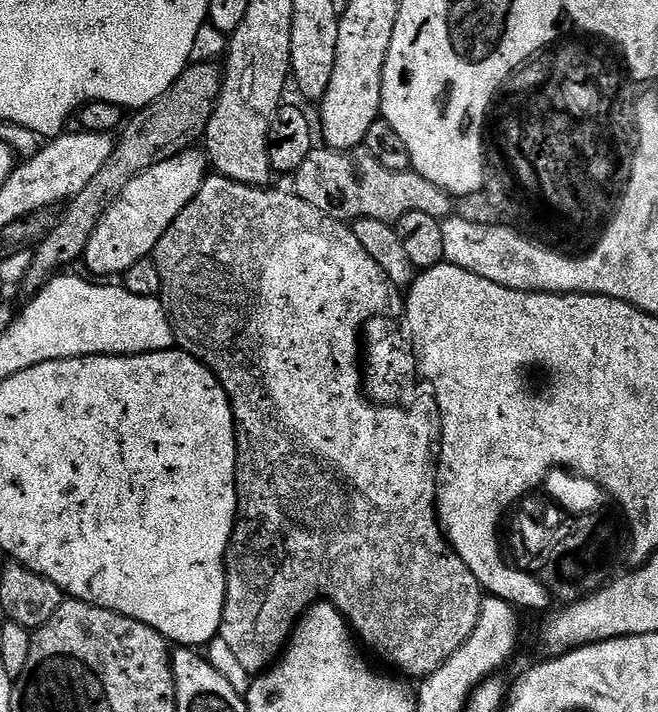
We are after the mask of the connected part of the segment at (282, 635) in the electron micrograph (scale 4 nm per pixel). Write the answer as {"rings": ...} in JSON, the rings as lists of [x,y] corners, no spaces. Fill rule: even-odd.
{"rings":[[[219,174],[209,175],[205,179],[204,185],[198,190],[196,197],[181,210],[178,218],[174,218],[170,230],[166,230],[166,234],[162,234],[162,238],[158,242],[154,259],[158,266],[158,274],[162,274],[162,290],[159,299],[164,301],[164,309],[168,312],[172,323],[172,333],[176,339],[175,347],[182,352],[188,352],[191,356],[196,356],[198,362],[205,364],[214,373],[222,390],[226,390],[226,394],[230,398],[232,417],[236,423],[236,525],[232,531],[232,540],[228,543],[228,556],[224,559],[226,602],[222,610],[219,639],[224,640],[226,646],[230,646],[230,651],[238,657],[238,662],[242,662],[243,668],[249,674],[259,674],[276,663],[289,643],[292,630],[300,617],[304,615],[304,611],[311,604],[324,601],[334,605],[344,616],[353,633],[358,637],[359,643],[365,649],[367,649],[366,647],[373,648],[386,663],[393,664],[401,672],[397,672],[401,677],[423,678],[434,674],[434,670],[438,670],[438,666],[442,666],[442,662],[446,662],[446,658],[450,658],[450,654],[454,654],[454,650],[458,650],[458,646],[462,646],[462,642],[466,642],[466,638],[470,638],[470,634],[474,634],[474,626],[478,626],[478,614],[482,610],[485,593],[474,578],[474,574],[470,574],[470,566],[466,566],[466,562],[462,562],[462,558],[458,558],[456,551],[448,544],[448,540],[444,537],[444,531],[440,528],[440,522],[436,519],[436,469],[438,465],[433,460],[428,460],[430,429],[419,419],[410,418],[404,412],[384,412],[384,408],[368,408],[368,404],[364,404],[364,400],[360,400],[360,379],[356,373],[356,324],[366,322],[366,318],[371,318],[373,314],[379,312],[396,312],[396,299],[402,295],[401,289],[393,284],[392,279],[382,270],[382,266],[378,266],[378,262],[374,262],[374,258],[370,258],[370,254],[366,254],[362,242],[358,242],[358,238],[347,223],[322,214],[322,210],[314,210],[314,206],[310,206],[310,202],[302,202],[302,198],[297,196],[295,191],[275,192],[272,186],[263,188],[246,186],[242,182],[234,182]]]}

